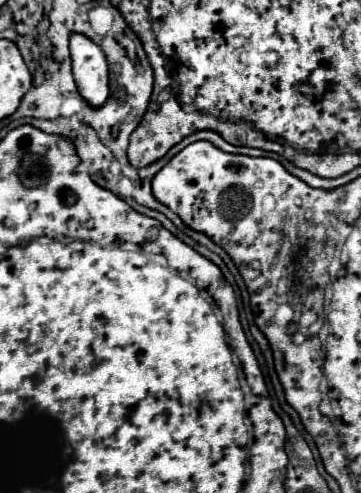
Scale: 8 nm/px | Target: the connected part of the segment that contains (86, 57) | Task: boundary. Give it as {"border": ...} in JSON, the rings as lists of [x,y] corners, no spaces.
{"border":[[[72,33],[70,35],[70,57],[72,57],[72,73],[80,95],[92,105],[100,107],[110,91],[108,91],[108,63],[104,51],[86,35]]]}

